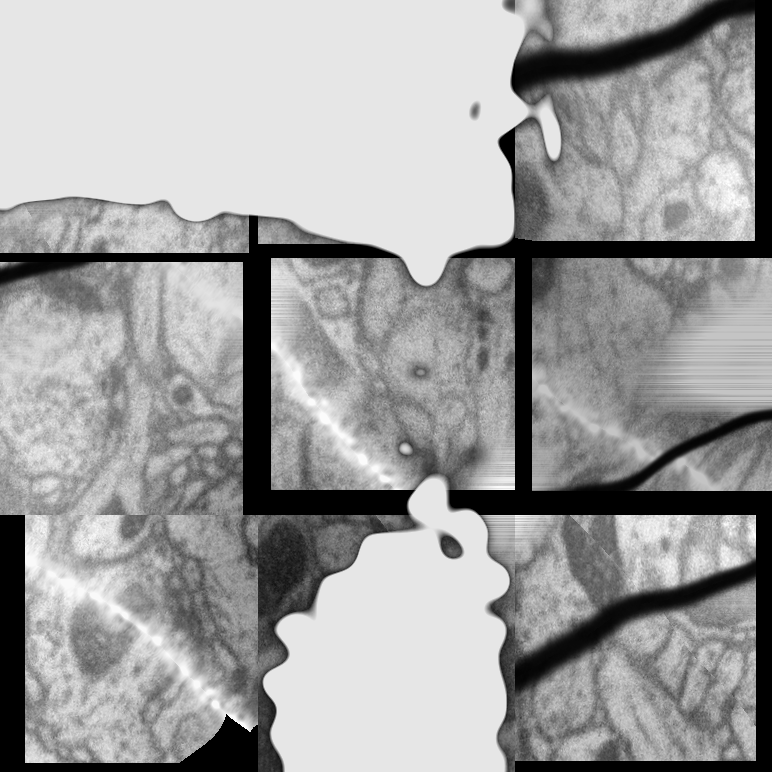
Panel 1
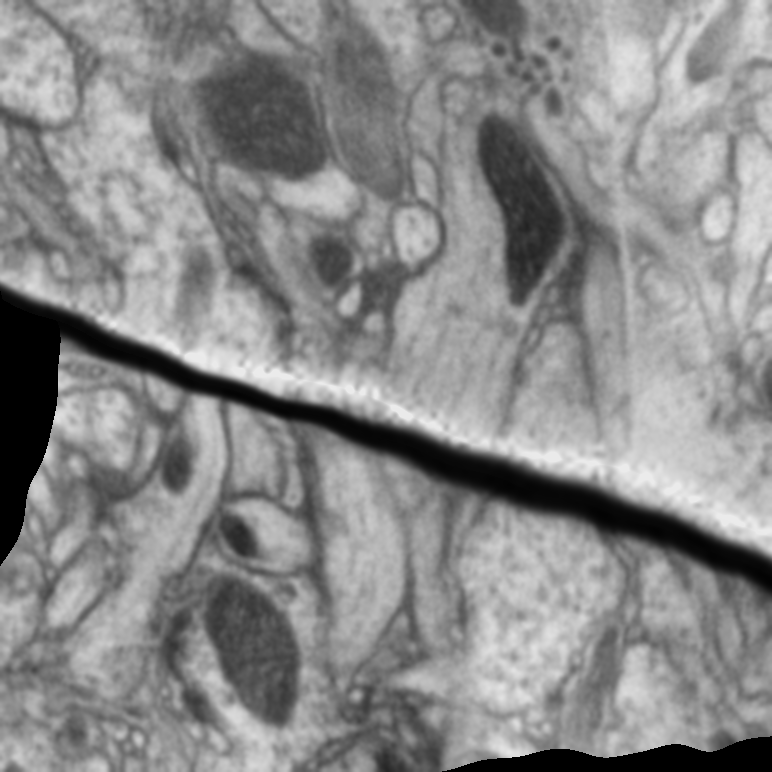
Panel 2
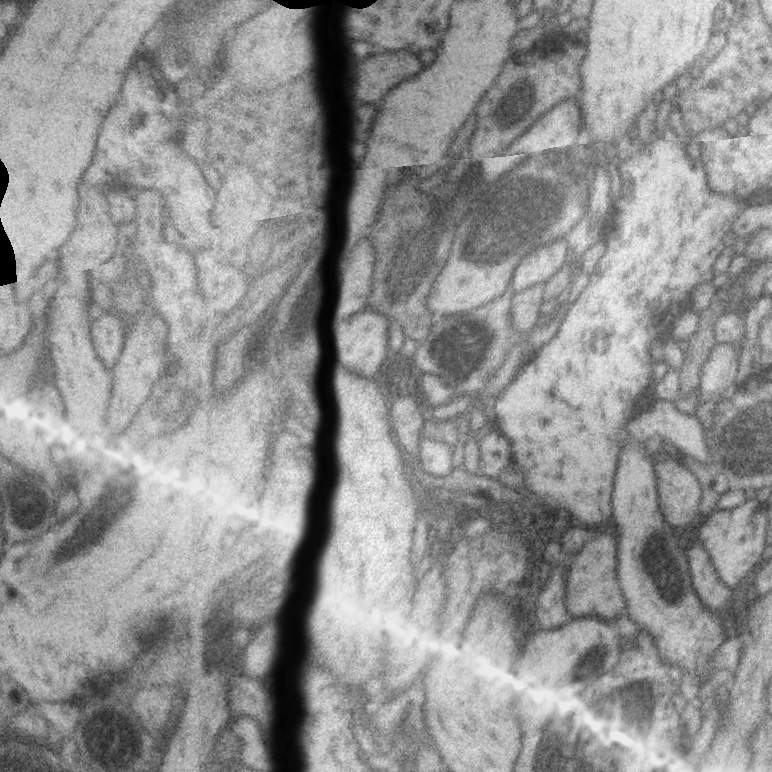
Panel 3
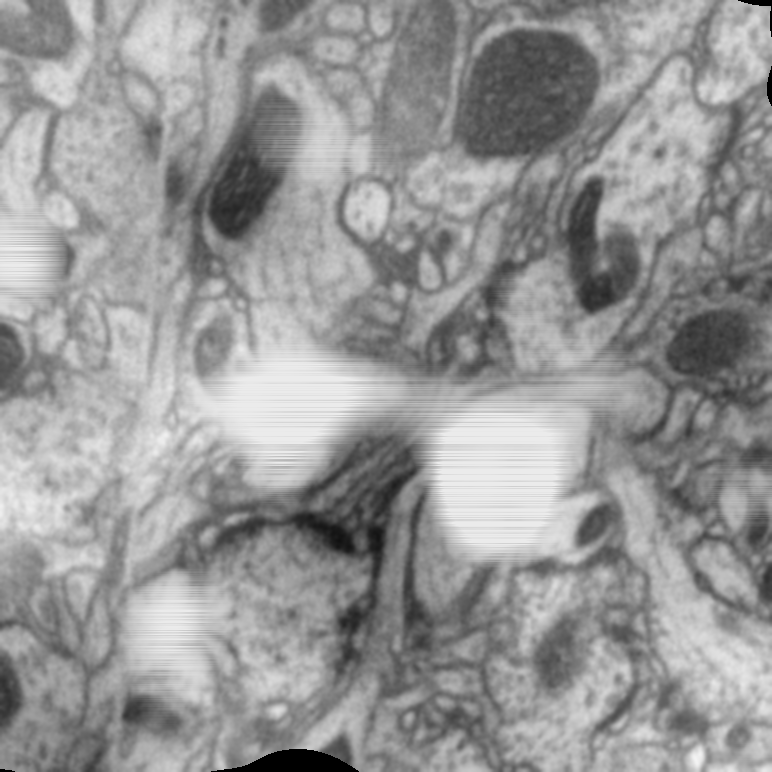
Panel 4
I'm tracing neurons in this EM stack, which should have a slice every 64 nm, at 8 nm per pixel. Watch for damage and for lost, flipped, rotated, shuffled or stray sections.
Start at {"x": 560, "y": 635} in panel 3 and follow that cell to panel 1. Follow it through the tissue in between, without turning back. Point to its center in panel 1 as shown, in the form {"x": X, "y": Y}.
{"x": 114, "y": 525}

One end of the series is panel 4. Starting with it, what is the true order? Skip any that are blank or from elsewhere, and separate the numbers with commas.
4, 1, 2, 3

